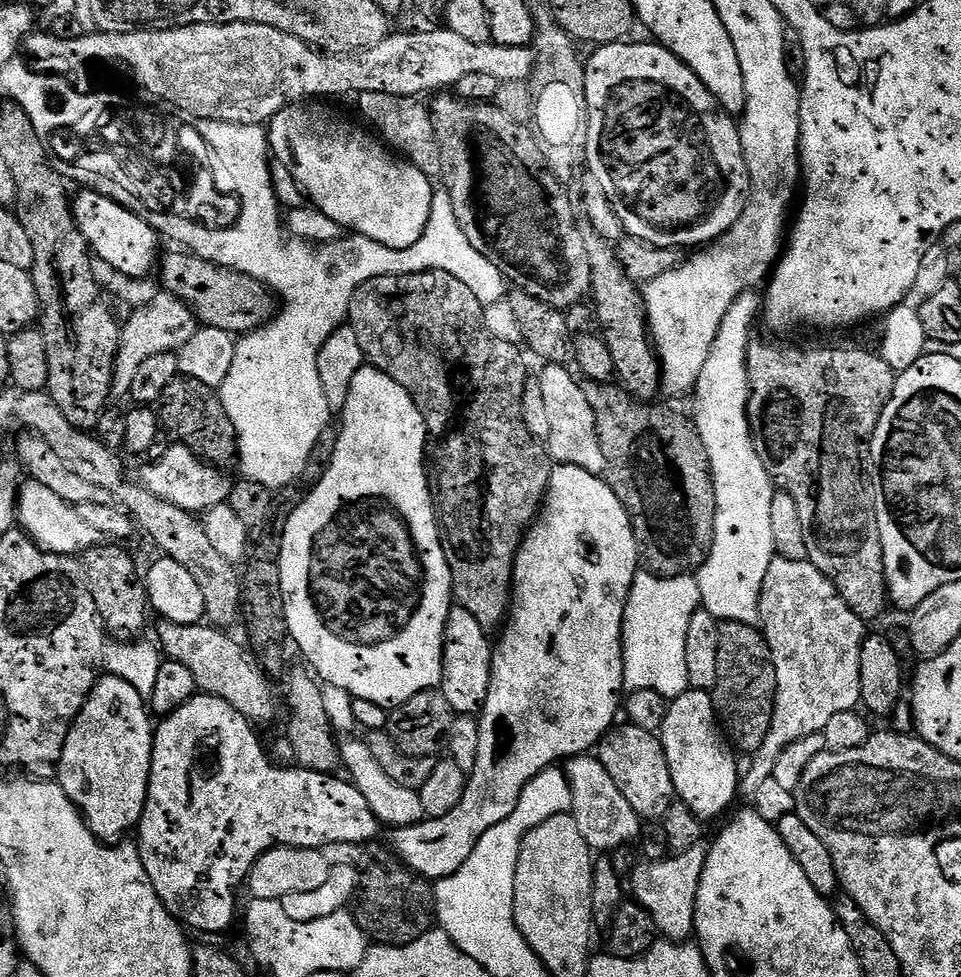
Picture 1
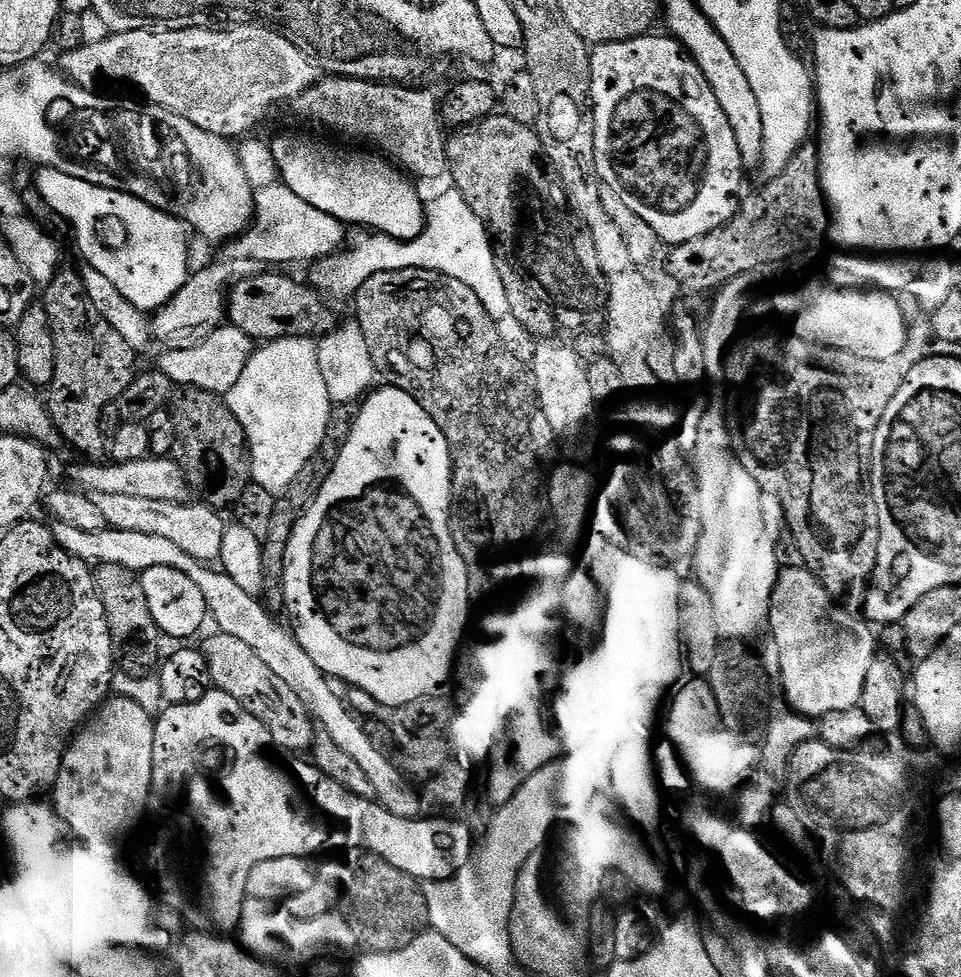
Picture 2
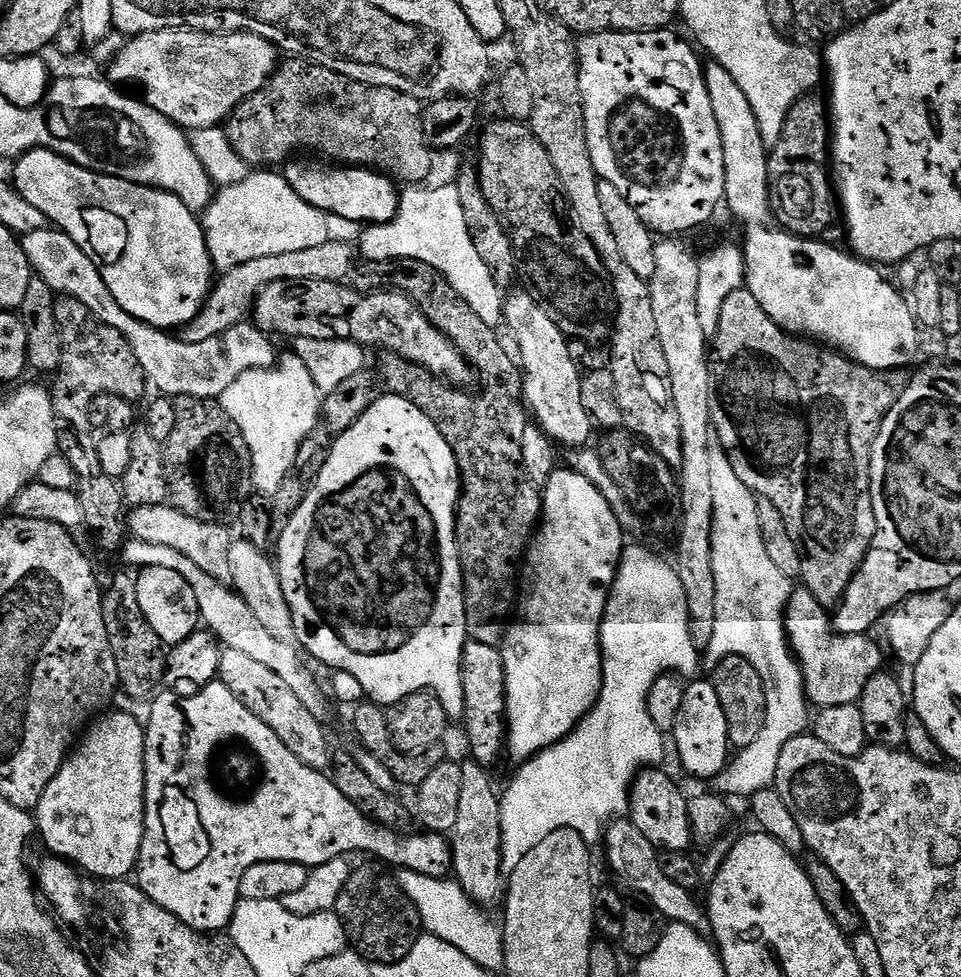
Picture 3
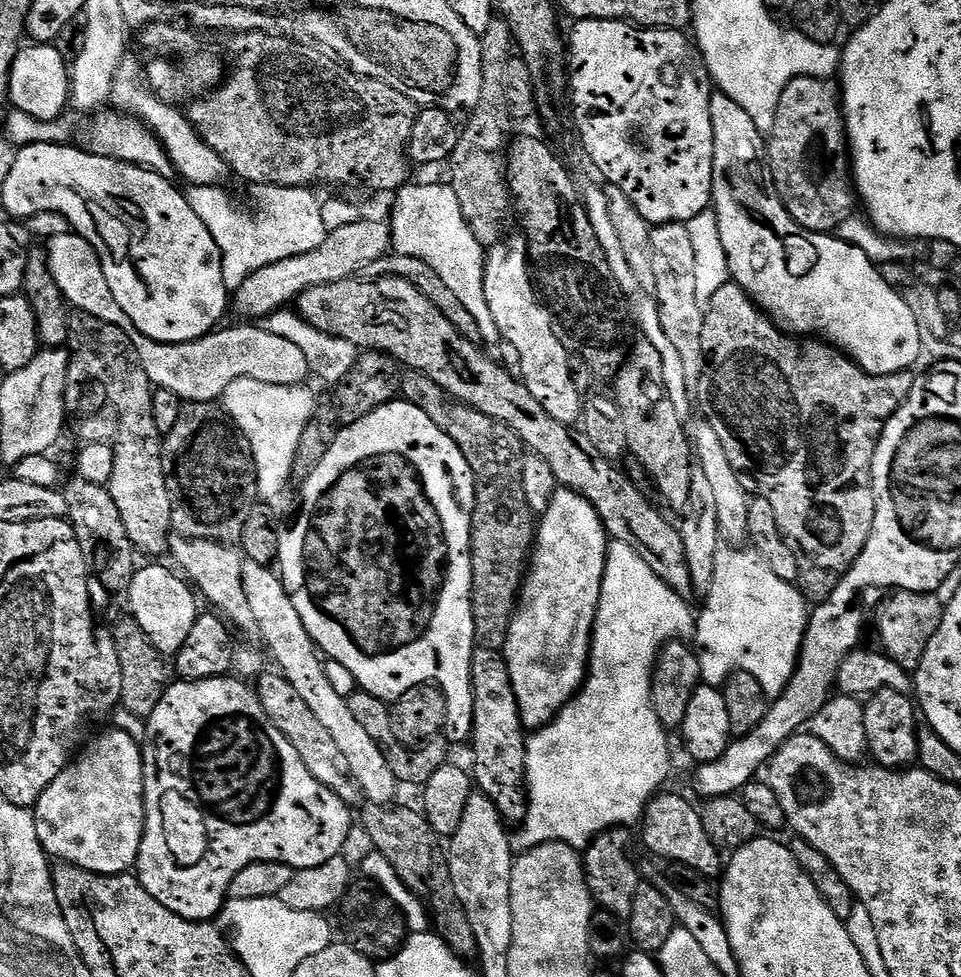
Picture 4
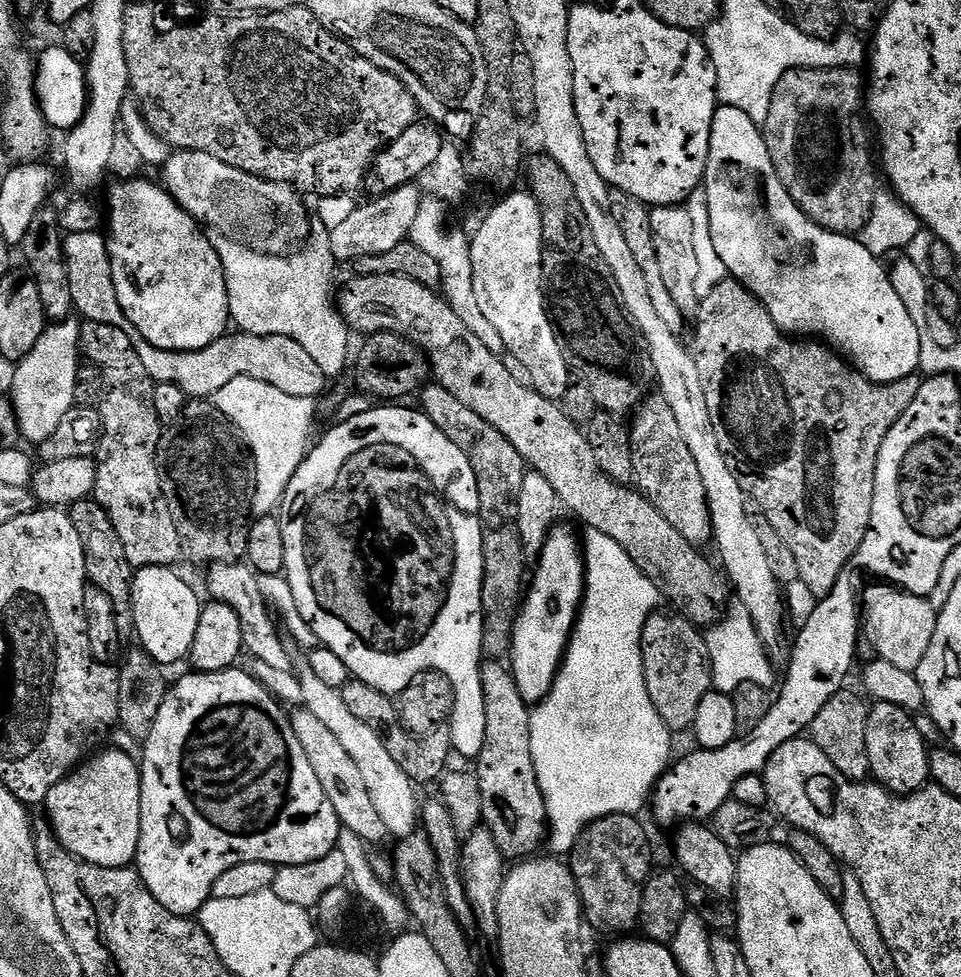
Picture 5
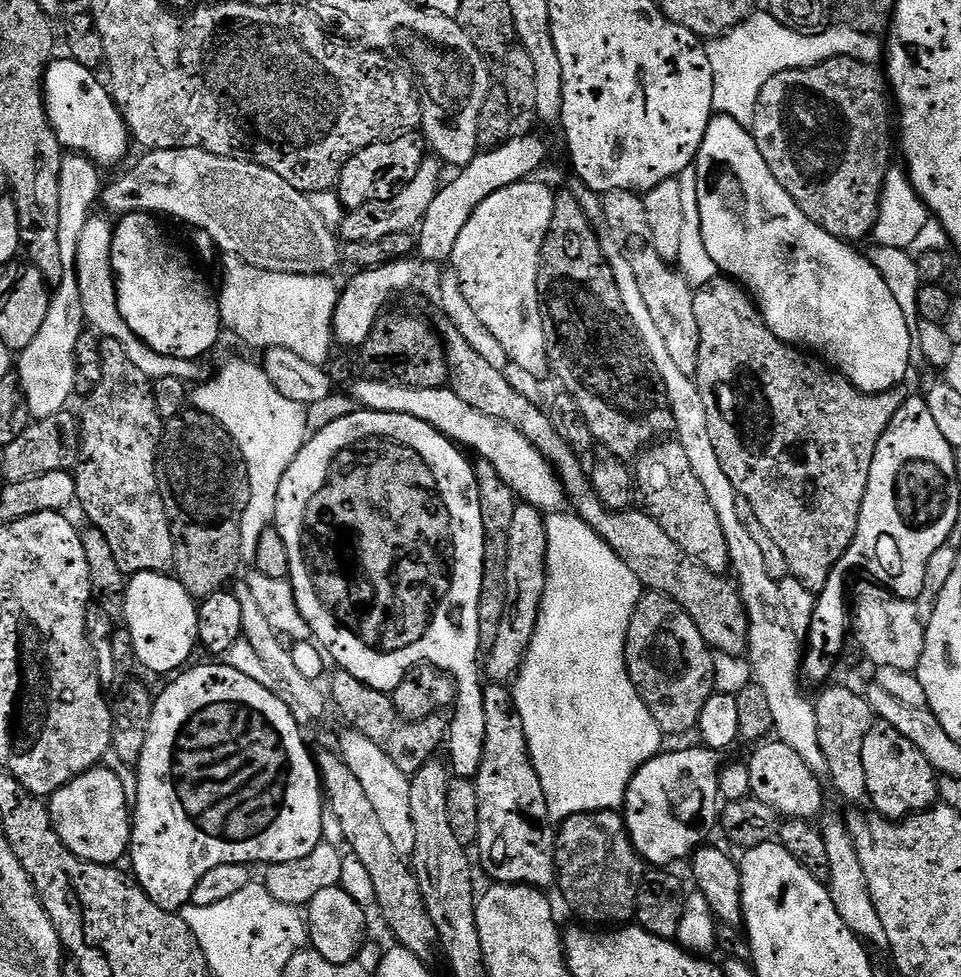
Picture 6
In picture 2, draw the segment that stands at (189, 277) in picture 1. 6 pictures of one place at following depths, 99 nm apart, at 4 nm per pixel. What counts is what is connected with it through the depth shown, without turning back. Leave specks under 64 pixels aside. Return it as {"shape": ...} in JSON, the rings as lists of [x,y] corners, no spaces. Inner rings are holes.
{"shape":[[[271,270],[235,281],[226,292],[227,323],[242,330],[253,342],[281,340],[287,336],[308,338],[313,335],[311,332],[327,334],[333,331],[331,310],[320,304],[321,297],[314,288],[304,284]]]}

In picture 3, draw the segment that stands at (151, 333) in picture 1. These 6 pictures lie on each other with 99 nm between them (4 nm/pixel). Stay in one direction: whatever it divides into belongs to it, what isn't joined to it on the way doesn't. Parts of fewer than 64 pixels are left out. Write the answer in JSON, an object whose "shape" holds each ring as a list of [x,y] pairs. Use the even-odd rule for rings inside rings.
{"shape":[[[327,240],[322,246],[310,246],[310,250],[294,250],[290,254],[270,254],[266,258],[254,258],[254,262],[242,262],[229,272],[220,272],[213,283],[200,313],[179,329],[179,339],[193,344],[206,342],[221,336],[226,330],[245,323],[256,303],[257,294],[274,281],[343,281],[357,263],[358,256],[348,242]]]}

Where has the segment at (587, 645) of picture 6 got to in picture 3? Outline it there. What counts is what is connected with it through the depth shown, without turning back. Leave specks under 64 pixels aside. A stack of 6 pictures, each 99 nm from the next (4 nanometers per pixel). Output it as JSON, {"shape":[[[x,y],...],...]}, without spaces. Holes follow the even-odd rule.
{"shape":[[[629,543],[621,555],[616,581],[612,584],[612,590],[608,597],[608,607],[604,609],[602,619],[604,621],[599,621],[598,624],[598,647],[604,658],[604,681],[600,687],[600,699],[597,700],[592,711],[585,714],[580,725],[577,726],[571,736],[558,741],[557,744],[550,746],[546,751],[539,752],[531,760],[524,761],[515,769],[516,777],[513,778],[512,785],[506,790],[503,789],[500,809],[502,810],[502,858],[504,859],[505,873],[510,874],[514,871],[518,862],[522,862],[522,858],[526,858],[526,854],[530,854],[530,850],[534,850],[534,846],[538,846],[538,842],[542,842],[542,838],[546,838],[546,834],[554,834],[554,830],[559,828],[572,828],[590,846],[599,845],[610,821],[613,818],[623,817],[628,812],[632,782],[636,778],[636,773],[646,768],[663,765],[666,736],[665,733],[658,730],[658,726],[654,726],[653,720],[650,719],[650,710],[646,710],[646,698],[650,694],[650,686],[654,686],[657,678],[668,673],[684,674],[687,668],[695,666],[696,656],[698,656],[698,649],[690,638],[686,594],[682,590],[682,582],[678,578],[675,567],[669,561],[667,564],[662,557],[655,556],[650,549],[643,548],[640,544]]]}

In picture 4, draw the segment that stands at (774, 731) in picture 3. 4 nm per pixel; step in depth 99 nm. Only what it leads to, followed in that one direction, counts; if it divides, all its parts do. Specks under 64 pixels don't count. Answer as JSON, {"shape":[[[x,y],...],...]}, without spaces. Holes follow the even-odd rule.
{"shape":[[[748,546],[721,547],[714,566],[714,582],[706,594],[704,609],[699,609],[694,644],[700,658],[700,678],[712,688],[723,689],[733,672],[754,674],[770,698],[781,696],[796,672],[804,631],[808,628],[810,604],[796,584],[782,582],[774,570]]]}

